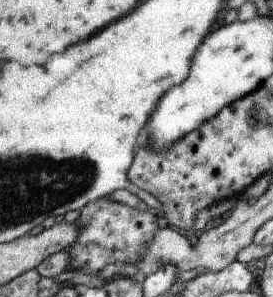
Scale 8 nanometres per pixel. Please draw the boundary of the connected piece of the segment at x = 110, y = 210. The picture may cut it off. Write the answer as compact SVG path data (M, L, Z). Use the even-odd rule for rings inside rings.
M112 199L90 203L76 219L76 227L80 229L78 241L66 249L70 253L68 271L98 275L100 271L104 271L108 265L114 265L114 263L138 265L148 257L150 247L160 233L160 225L156 217L158 217L156 213L134 209L122 203L116 203Z

